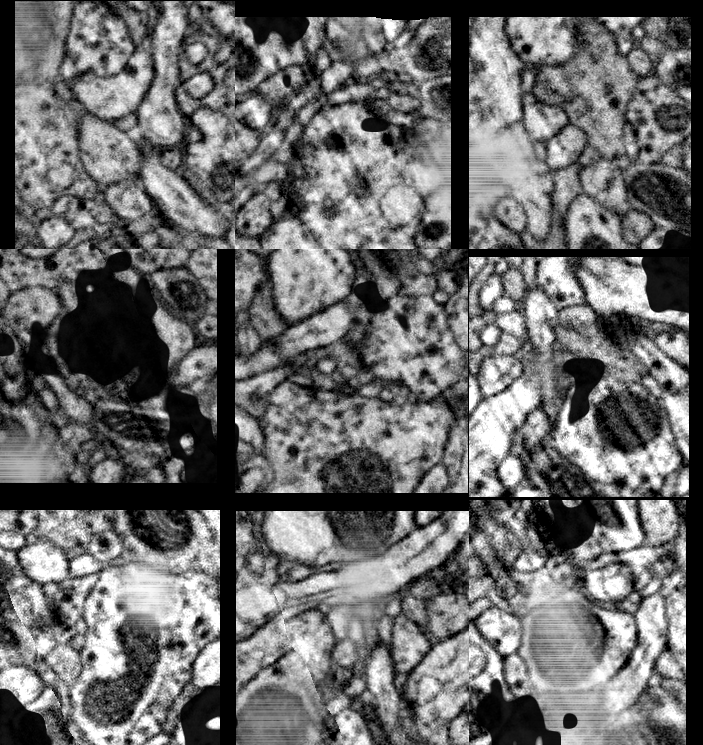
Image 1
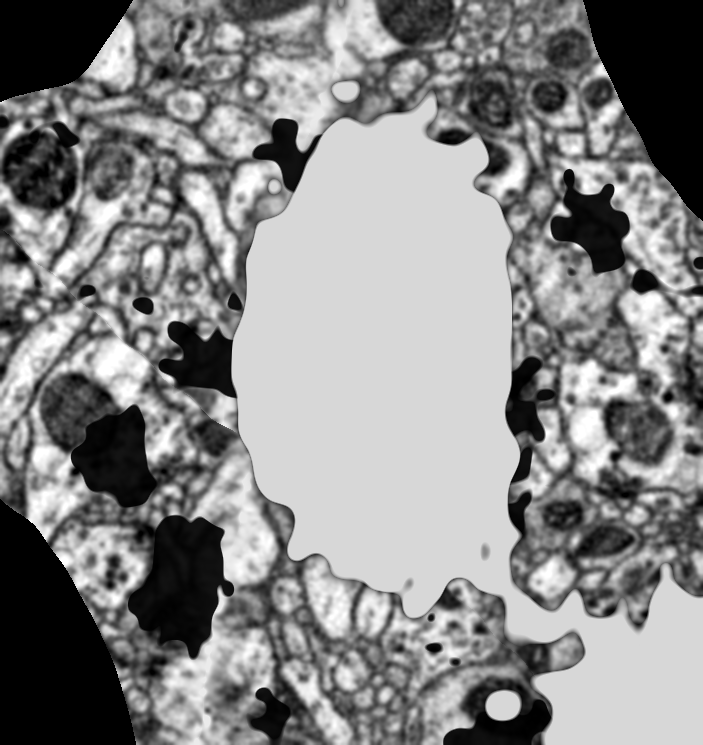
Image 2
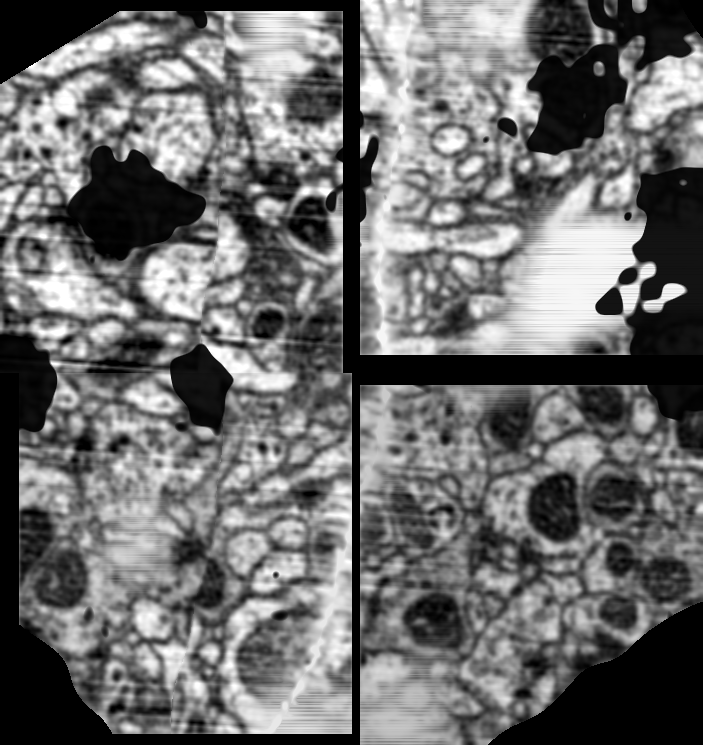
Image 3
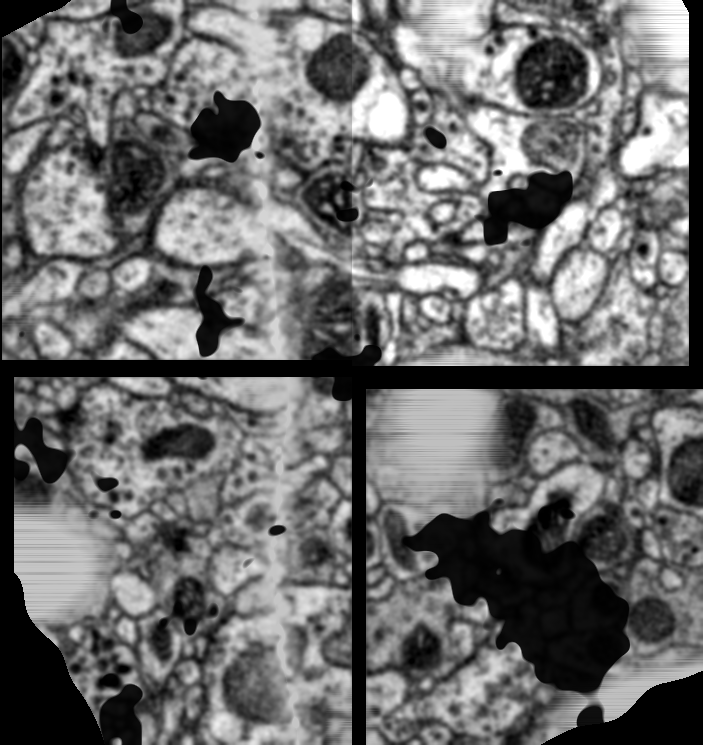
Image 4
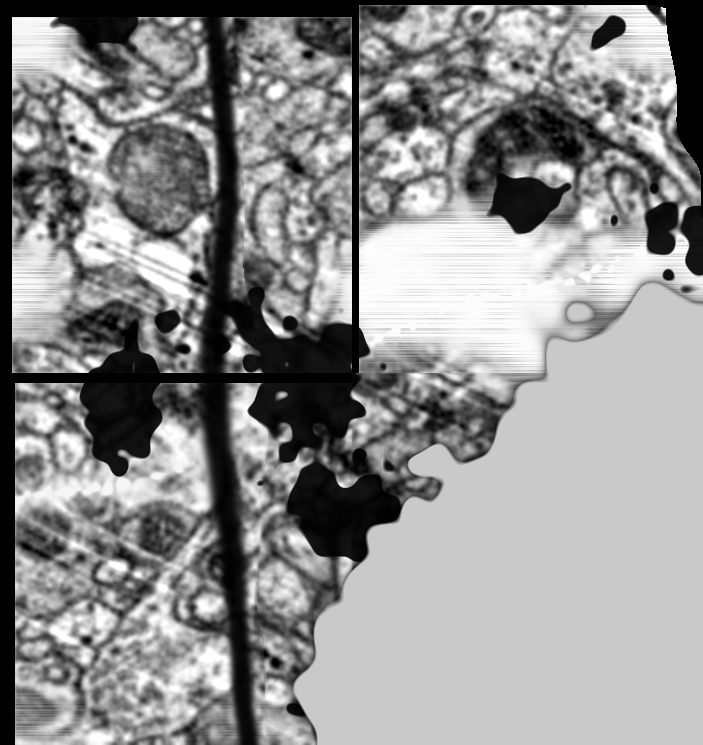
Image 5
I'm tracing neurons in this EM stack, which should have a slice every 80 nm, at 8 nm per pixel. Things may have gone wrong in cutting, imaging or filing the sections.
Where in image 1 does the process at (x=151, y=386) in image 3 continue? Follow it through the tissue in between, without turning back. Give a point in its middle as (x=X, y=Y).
(x=215, y=665)

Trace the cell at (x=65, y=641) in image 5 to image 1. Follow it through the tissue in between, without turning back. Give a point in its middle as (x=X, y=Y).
(x=503, y=631)

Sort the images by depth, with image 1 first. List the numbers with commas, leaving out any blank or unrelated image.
1, 2, 4, 3, 5

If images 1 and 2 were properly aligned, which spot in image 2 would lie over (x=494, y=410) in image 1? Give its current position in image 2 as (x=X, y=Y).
(x=336, y=633)

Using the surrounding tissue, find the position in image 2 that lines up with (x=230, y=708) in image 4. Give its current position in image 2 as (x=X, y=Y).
(x=669, y=467)

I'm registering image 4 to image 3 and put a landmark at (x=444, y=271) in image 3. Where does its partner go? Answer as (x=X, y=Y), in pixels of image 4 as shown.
(x=419, y=309)

